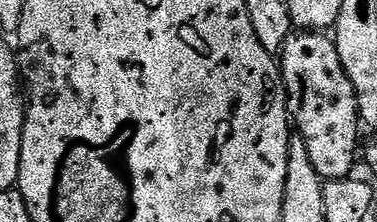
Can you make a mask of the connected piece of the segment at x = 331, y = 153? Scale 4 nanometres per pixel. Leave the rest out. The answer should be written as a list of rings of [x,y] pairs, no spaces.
[[[295,31],[291,33],[290,38],[284,43],[284,47],[282,48],[282,52],[280,54],[280,68],[282,70],[282,81],[286,84],[286,99],[292,118],[292,125],[296,130],[297,136],[304,139],[304,145],[308,147],[308,155],[312,158],[312,165],[316,167],[316,171],[326,181],[341,181],[349,178],[355,161],[359,160],[360,157],[360,137],[358,141],[360,118],[358,115],[358,100],[356,99],[356,91],[352,87],[352,79],[348,79],[344,63],[340,63],[340,55],[338,54],[338,46],[335,38],[322,31]]]

